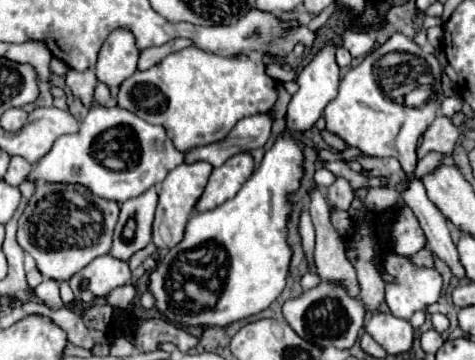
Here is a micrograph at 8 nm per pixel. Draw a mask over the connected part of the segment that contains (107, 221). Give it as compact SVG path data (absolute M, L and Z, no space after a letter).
M39 183L35 189L35 195L31 197L27 209L23 211L19 219L17 237L19 237L19 245L35 257L37 269L45 277L55 279L55 281L67 281L71 279L71 275L81 271L93 259L107 255L111 251L111 237L113 237L117 217L119 217L119 205L115 201L99 199L91 191L83 189L81 185L43 185Z

